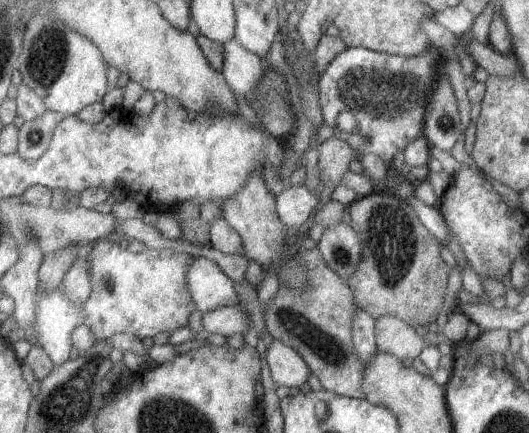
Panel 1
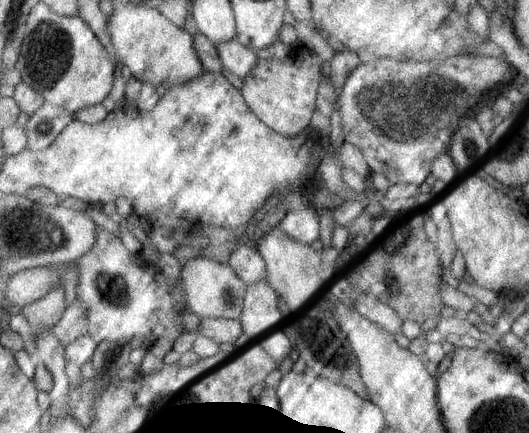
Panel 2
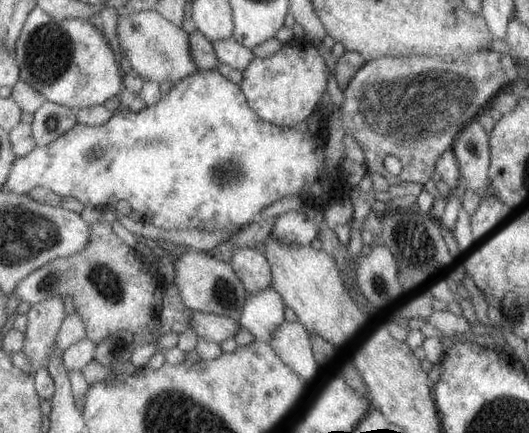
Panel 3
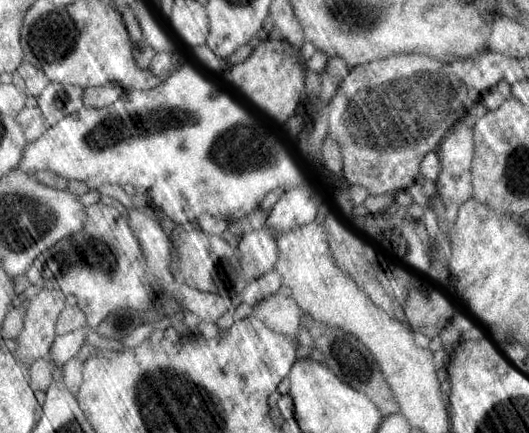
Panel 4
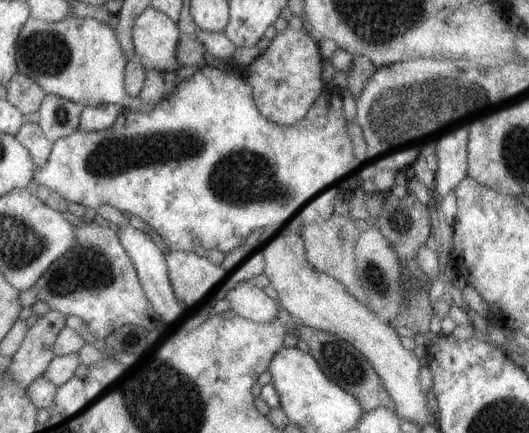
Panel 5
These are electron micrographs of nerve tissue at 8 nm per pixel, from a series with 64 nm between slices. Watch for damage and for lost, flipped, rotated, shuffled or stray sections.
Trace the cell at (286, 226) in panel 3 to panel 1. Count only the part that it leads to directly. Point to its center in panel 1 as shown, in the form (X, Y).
(295, 205)

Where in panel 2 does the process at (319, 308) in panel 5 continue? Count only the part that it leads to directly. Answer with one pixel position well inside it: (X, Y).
(399, 383)

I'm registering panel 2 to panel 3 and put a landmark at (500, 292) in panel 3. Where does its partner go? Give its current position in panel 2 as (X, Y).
(503, 295)

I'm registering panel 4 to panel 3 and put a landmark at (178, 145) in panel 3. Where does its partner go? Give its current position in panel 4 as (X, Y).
(185, 123)

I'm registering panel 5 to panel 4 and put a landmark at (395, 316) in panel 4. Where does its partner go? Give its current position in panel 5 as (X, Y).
(381, 316)

